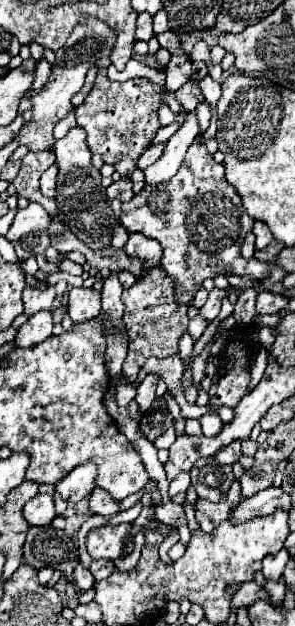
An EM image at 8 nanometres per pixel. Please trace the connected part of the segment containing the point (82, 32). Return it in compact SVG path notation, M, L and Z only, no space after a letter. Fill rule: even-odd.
M84 17L78 23L78 27L74 27L74 31L68 37L66 45L56 51L56 63L52 67L52 75L50 75L48 85L40 93L28 91L28 95L32 97L32 103L34 103L34 107L32 107L34 121L32 123L24 123L24 127L20 129L16 141L20 141L22 145L28 145L30 151L52 149L56 141L53 136L55 124L60 119L64 119L74 109L70 99L82 89L88 69L100 57L110 57L110 51L112 51L114 43L116 43L116 33L112 33L112 29L108 29L108 25L104 25L104 21L100 21L96 17Z

